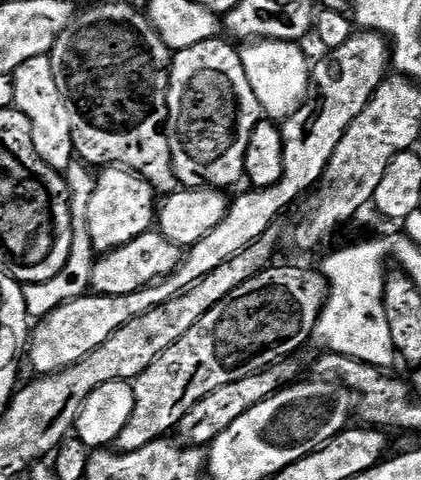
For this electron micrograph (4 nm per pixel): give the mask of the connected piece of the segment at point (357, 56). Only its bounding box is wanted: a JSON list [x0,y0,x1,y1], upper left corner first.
[27,29,391,375]

